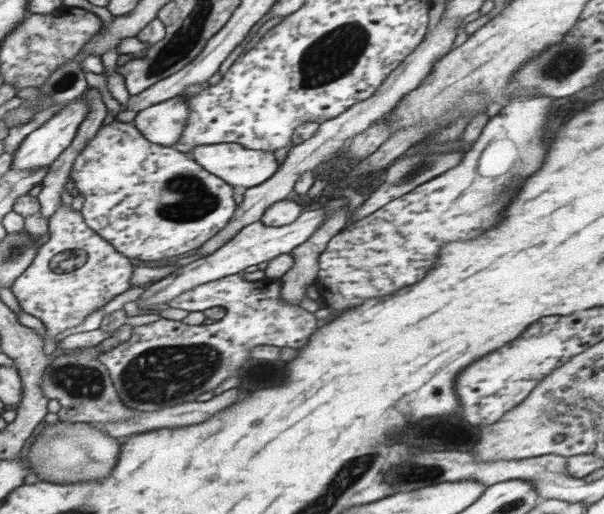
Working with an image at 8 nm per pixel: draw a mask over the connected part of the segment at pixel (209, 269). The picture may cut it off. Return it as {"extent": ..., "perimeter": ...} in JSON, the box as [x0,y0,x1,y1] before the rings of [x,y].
{"extent":[136,190,325,314],"perimeter":[[[292,190],[292,192],[286,196],[286,199],[296,201],[302,206],[301,214],[299,214],[299,218],[294,220],[294,223],[273,227],[266,226],[259,221],[244,226],[234,238],[231,238],[216,252],[202,257],[197,261],[193,261],[188,265],[179,267],[172,274],[169,274],[164,279],[156,281],[150,287],[146,288],[138,297],[138,301],[136,301],[140,312],[142,312],[142,314],[150,314],[150,312],[154,310],[152,306],[166,304],[166,302],[170,302],[172,298],[180,296],[182,292],[190,290],[190,288],[194,288],[194,286],[208,283],[226,275],[238,274],[242,272],[242,270],[244,271],[245,268],[248,268],[248,266],[252,266],[253,264],[258,265],[260,262],[268,262],[280,254],[290,253],[296,246],[300,246],[304,241],[307,241],[308,237],[310,237],[310,235],[320,227],[321,222],[325,220],[325,209],[307,210],[306,206],[308,205],[309,199],[306,195],[300,194],[295,190]]]}

